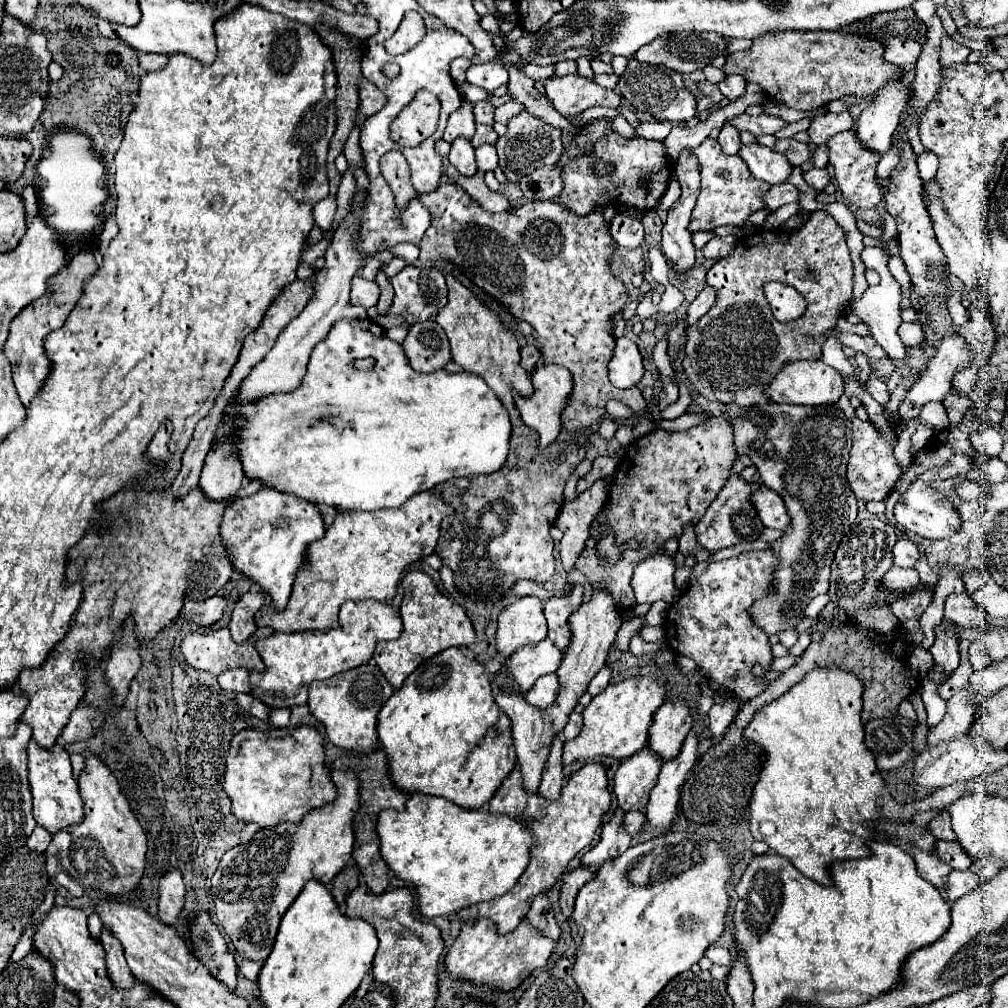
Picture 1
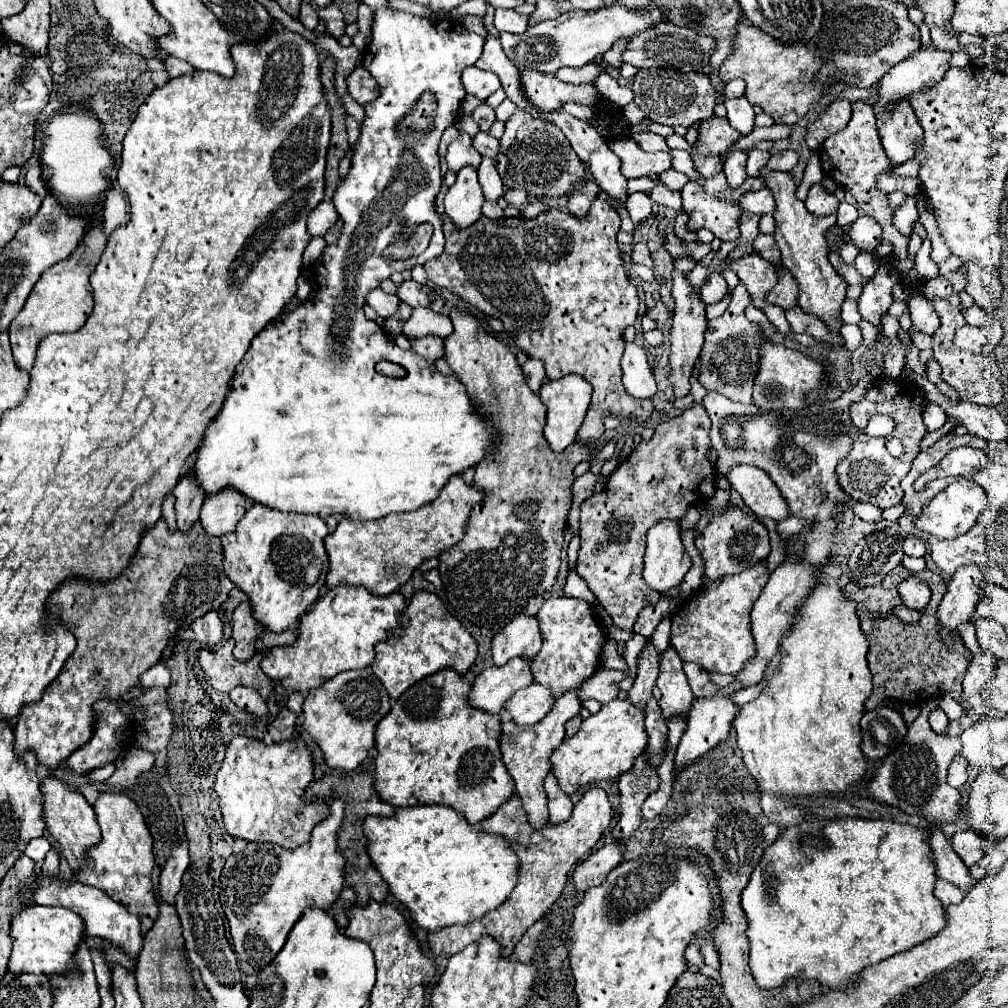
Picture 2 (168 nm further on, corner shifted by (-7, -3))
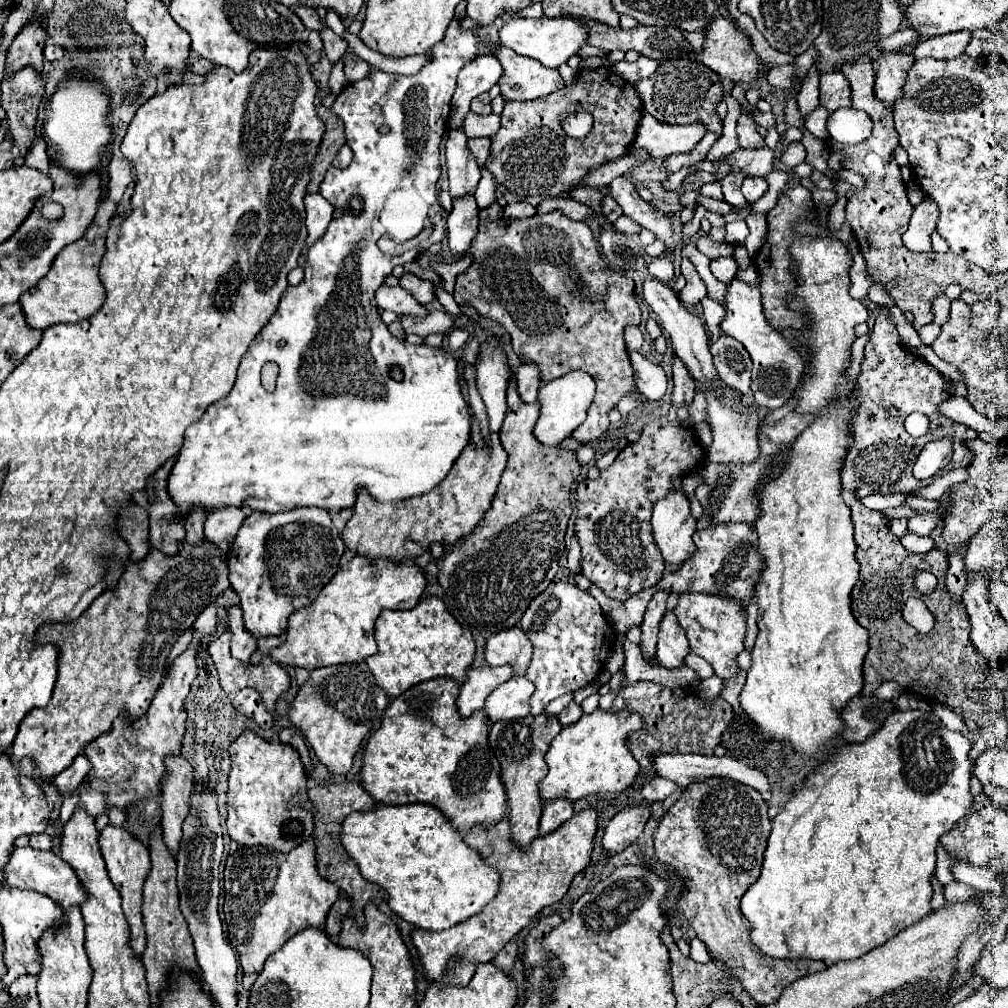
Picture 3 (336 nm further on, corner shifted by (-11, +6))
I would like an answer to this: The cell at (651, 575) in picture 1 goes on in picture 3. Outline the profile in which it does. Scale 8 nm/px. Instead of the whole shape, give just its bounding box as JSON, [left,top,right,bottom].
[651,491,697,565]

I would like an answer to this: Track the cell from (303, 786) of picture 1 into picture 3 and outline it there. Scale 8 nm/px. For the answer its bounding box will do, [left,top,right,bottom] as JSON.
[227,731,315,853]

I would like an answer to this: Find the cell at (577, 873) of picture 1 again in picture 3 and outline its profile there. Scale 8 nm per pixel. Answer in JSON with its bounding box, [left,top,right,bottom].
[601,807,651,855]

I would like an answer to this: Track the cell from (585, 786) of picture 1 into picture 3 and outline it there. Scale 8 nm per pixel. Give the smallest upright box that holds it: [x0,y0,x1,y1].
[411,807,597,985]

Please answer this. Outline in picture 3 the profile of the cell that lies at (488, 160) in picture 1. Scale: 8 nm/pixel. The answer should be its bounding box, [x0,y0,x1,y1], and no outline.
[475,167,497,209]

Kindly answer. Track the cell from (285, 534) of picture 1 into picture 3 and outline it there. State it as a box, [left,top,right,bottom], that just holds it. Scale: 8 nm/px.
[227,507,345,637]

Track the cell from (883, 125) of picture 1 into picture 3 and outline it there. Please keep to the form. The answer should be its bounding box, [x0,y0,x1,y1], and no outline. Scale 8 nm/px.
[913,31,971,59]

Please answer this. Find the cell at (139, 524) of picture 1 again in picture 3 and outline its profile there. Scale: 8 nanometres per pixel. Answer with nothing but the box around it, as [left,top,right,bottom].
[11,539,231,779]

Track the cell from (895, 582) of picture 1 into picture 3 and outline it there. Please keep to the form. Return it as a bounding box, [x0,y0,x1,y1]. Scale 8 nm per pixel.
[901,533,933,553]

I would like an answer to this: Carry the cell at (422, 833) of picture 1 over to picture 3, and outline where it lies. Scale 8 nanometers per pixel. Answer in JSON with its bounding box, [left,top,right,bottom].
[343,805,501,931]

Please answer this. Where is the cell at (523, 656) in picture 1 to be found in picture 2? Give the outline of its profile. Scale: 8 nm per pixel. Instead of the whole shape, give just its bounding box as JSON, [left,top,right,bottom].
[467,658,533,714]

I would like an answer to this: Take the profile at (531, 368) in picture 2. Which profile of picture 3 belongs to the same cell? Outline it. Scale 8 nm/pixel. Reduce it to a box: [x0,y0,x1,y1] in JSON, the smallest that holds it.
[515,363,541,403]

